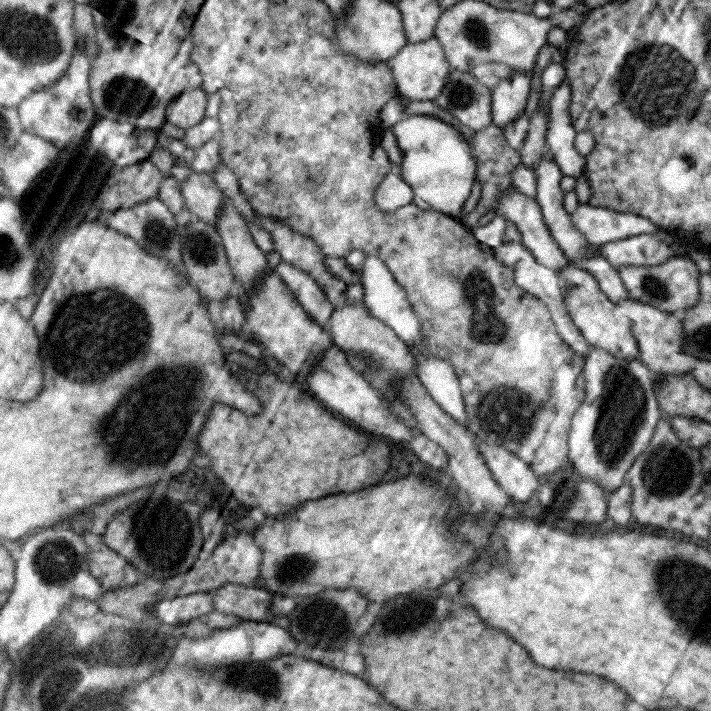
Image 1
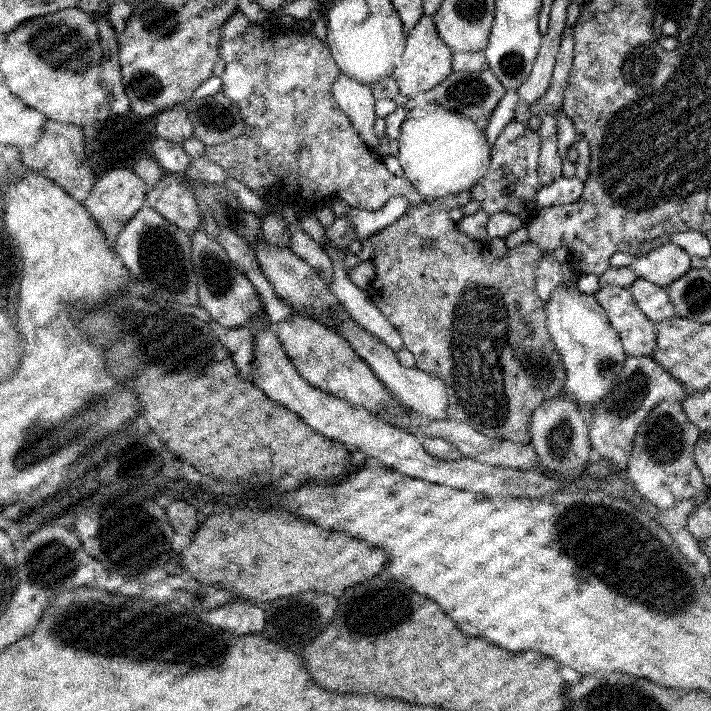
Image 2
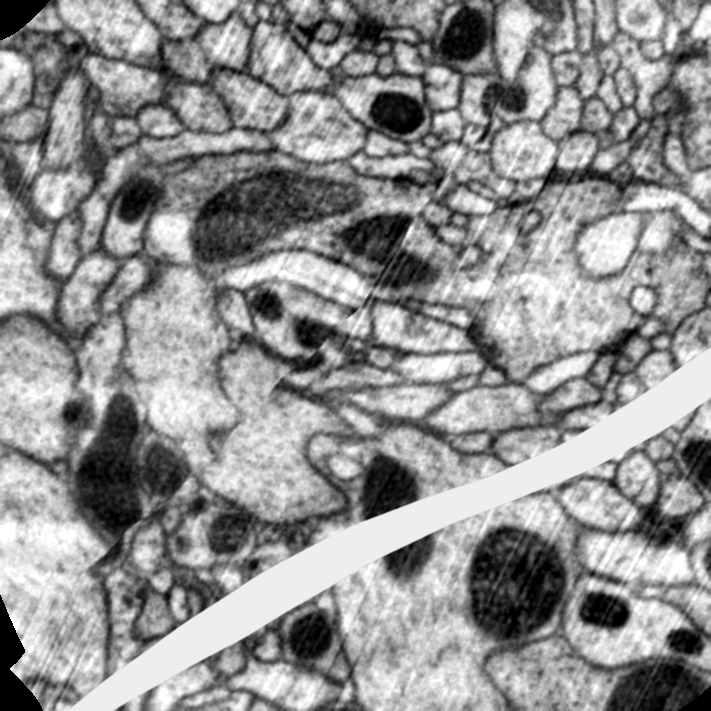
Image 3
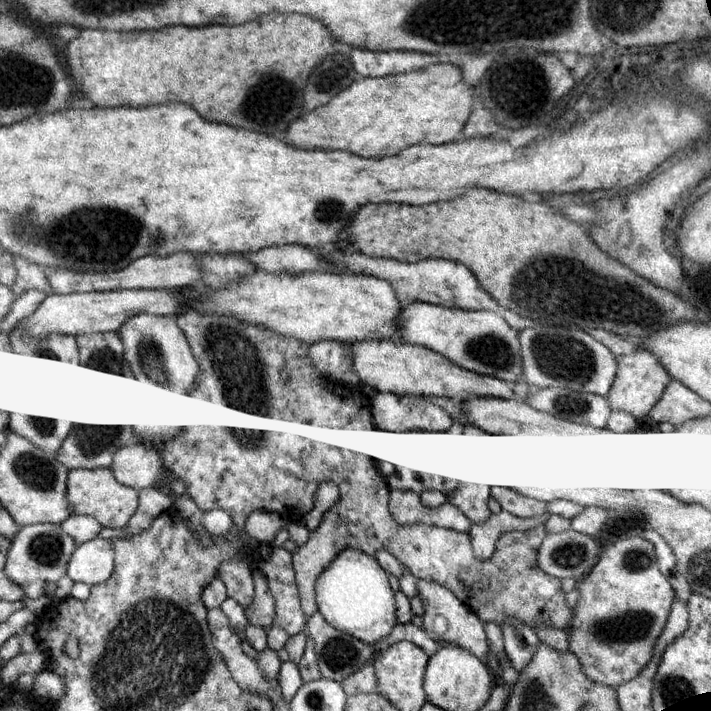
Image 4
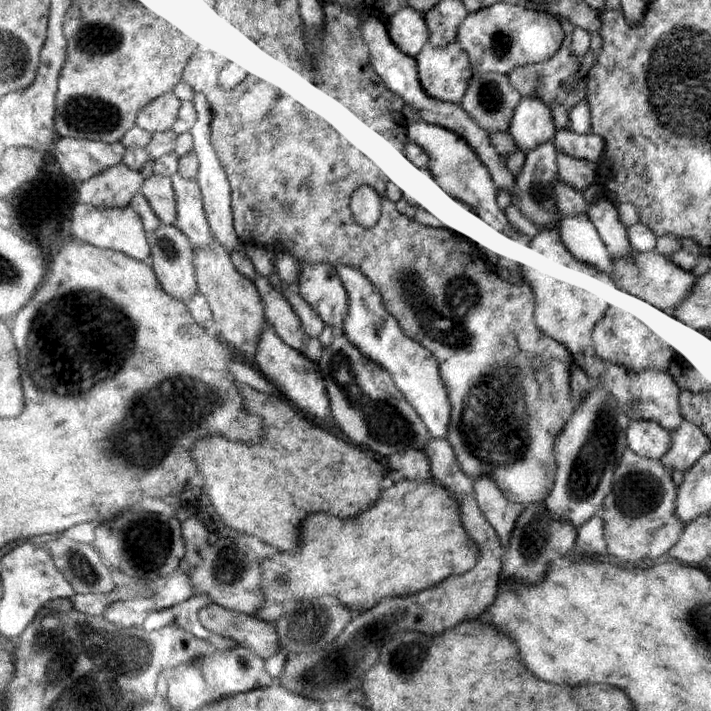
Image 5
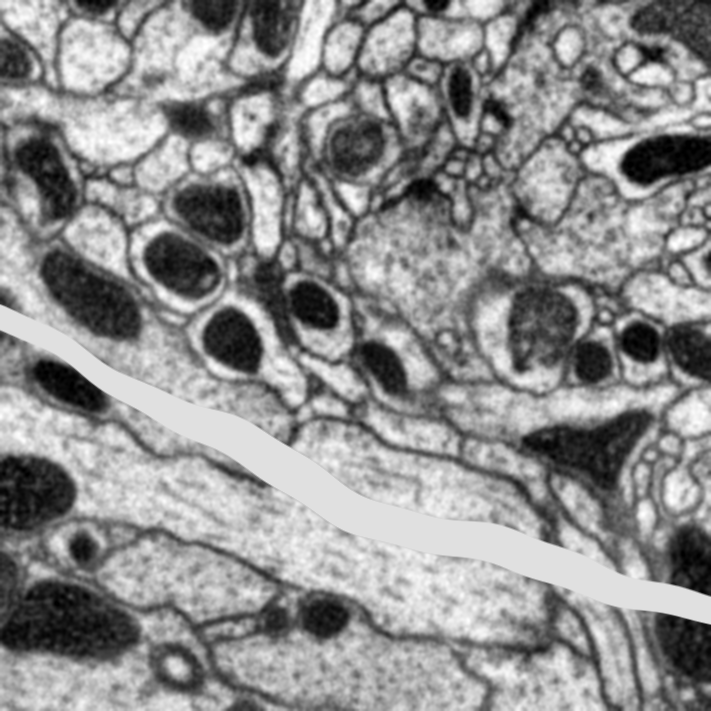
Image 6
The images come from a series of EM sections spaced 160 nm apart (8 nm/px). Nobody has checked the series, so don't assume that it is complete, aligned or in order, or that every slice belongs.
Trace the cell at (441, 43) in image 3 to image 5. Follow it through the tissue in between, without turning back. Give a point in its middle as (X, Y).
(557, 81)

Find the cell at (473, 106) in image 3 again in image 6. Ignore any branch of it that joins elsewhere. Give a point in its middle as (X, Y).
(459, 87)

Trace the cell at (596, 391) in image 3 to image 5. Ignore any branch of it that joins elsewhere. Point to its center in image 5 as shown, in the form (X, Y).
(193, 221)

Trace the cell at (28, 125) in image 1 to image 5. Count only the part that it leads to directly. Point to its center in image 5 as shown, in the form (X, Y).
(25, 119)

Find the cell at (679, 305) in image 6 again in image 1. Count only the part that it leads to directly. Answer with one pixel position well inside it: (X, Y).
(606, 322)

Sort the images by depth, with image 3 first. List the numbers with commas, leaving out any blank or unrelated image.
3, 5, 1, 2, 4, 6

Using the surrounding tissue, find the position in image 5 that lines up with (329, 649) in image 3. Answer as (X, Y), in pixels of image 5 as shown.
(136, 531)

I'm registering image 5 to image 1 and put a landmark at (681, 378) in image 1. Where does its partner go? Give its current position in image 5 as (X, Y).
(659, 388)

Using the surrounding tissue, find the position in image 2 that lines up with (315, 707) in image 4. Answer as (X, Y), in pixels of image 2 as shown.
(508, 46)

